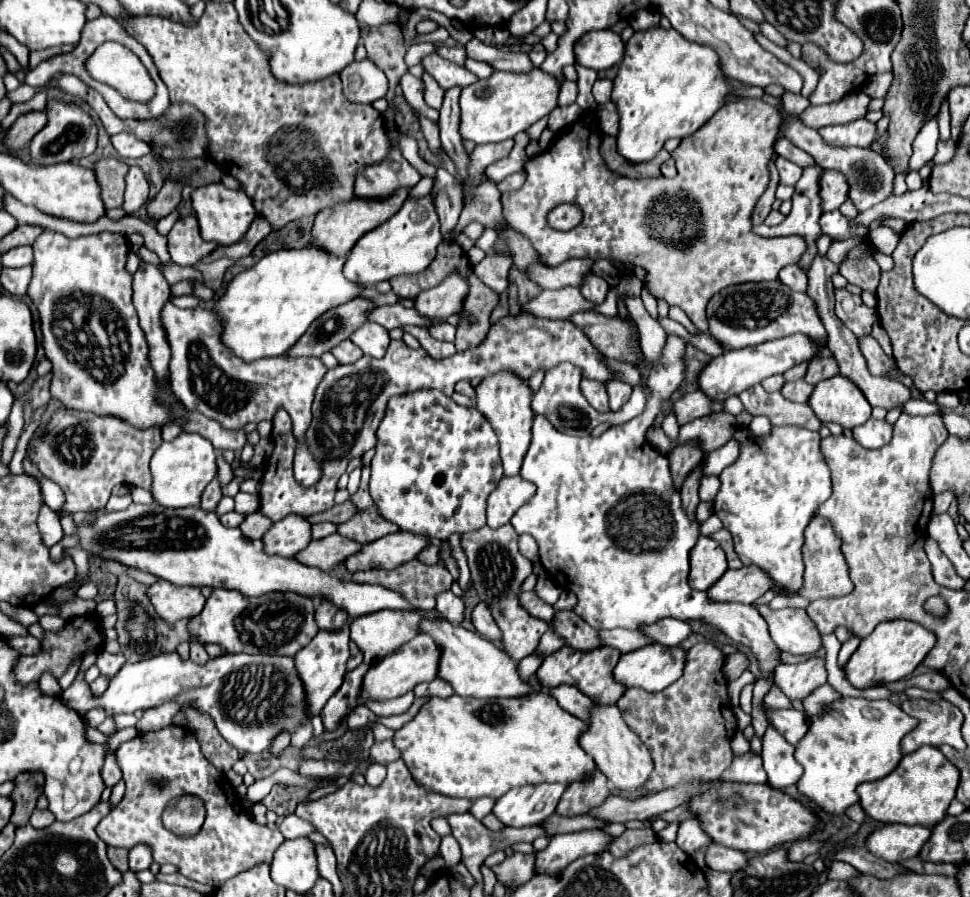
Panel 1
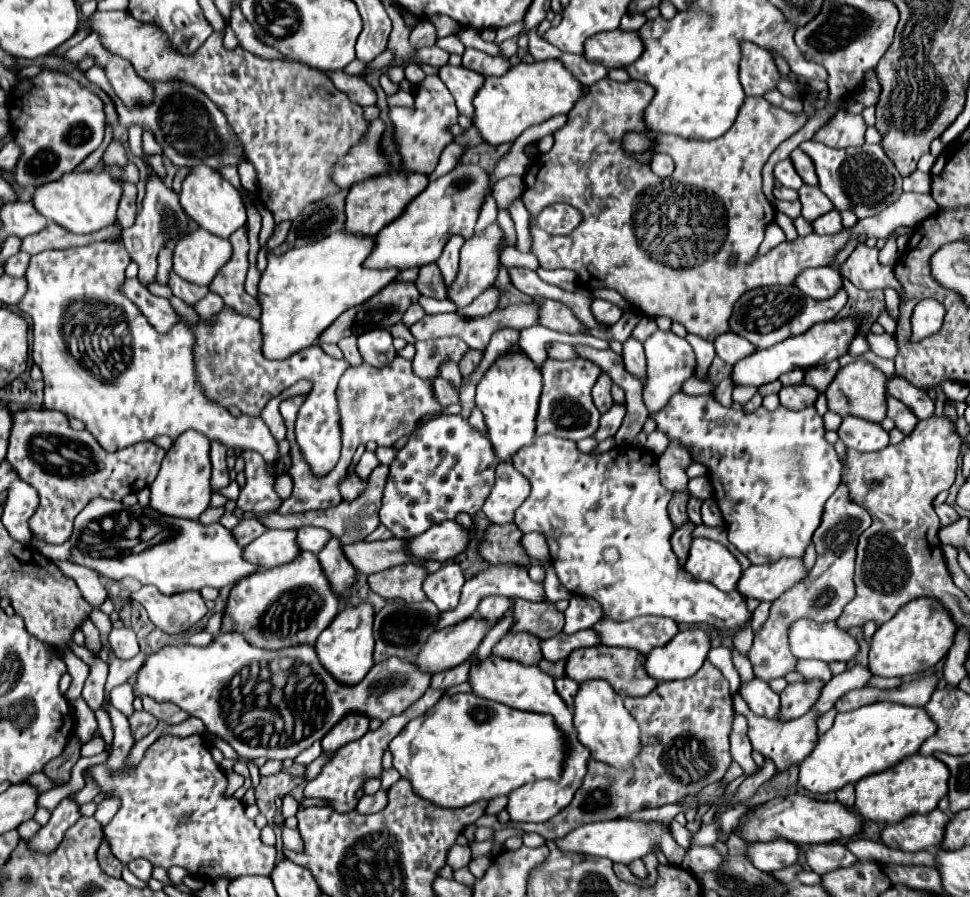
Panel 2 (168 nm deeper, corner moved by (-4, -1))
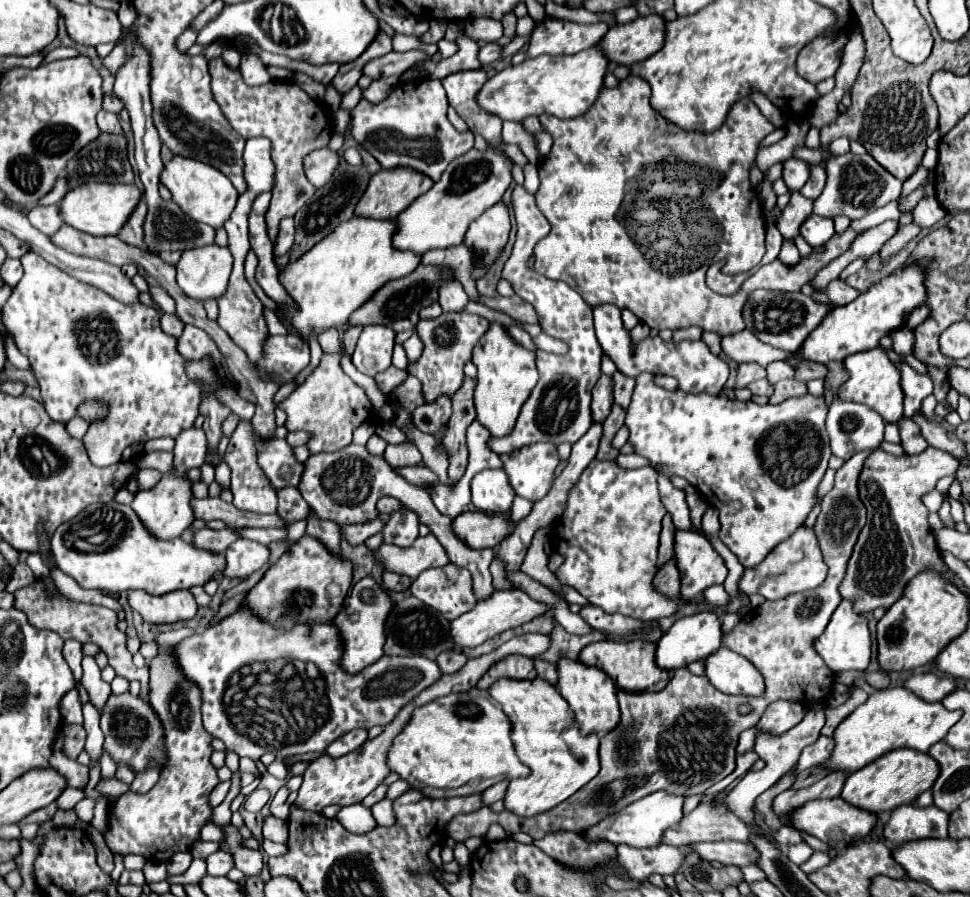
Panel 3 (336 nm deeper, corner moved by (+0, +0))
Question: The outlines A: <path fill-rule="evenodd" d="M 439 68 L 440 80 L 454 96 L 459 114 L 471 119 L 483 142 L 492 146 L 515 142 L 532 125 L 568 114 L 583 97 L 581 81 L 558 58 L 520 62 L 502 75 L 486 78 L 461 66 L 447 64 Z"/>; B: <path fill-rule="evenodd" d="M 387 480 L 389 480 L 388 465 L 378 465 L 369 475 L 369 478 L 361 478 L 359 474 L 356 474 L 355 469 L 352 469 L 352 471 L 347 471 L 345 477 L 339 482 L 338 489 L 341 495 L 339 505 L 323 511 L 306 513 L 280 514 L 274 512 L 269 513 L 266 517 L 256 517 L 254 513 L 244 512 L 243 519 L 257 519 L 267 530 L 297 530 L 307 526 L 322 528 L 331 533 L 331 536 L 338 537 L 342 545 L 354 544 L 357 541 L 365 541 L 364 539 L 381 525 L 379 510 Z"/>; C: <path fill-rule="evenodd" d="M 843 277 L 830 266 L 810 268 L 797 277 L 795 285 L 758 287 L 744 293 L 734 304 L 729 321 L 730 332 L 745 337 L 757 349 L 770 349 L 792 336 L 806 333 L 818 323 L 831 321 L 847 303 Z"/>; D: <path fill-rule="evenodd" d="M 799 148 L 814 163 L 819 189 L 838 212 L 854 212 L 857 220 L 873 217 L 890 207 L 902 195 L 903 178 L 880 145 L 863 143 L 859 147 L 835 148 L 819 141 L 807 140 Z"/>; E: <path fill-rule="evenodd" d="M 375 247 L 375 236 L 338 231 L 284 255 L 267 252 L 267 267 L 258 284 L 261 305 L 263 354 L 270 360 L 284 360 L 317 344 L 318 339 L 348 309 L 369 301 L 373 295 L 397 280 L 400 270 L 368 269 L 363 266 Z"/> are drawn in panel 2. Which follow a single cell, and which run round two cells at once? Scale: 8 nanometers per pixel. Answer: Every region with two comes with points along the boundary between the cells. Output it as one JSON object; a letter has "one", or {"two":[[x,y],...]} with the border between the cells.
{"A":{"two":[[485,78],[472,100],[474,109],[473,121]]},"B":{"two":[[369,478],[368,487],[361,495],[353,500],[341,502]]},"C":{"two":[[794,286],[818,299],[832,296],[842,288]]},"D":"one","E":"one"}

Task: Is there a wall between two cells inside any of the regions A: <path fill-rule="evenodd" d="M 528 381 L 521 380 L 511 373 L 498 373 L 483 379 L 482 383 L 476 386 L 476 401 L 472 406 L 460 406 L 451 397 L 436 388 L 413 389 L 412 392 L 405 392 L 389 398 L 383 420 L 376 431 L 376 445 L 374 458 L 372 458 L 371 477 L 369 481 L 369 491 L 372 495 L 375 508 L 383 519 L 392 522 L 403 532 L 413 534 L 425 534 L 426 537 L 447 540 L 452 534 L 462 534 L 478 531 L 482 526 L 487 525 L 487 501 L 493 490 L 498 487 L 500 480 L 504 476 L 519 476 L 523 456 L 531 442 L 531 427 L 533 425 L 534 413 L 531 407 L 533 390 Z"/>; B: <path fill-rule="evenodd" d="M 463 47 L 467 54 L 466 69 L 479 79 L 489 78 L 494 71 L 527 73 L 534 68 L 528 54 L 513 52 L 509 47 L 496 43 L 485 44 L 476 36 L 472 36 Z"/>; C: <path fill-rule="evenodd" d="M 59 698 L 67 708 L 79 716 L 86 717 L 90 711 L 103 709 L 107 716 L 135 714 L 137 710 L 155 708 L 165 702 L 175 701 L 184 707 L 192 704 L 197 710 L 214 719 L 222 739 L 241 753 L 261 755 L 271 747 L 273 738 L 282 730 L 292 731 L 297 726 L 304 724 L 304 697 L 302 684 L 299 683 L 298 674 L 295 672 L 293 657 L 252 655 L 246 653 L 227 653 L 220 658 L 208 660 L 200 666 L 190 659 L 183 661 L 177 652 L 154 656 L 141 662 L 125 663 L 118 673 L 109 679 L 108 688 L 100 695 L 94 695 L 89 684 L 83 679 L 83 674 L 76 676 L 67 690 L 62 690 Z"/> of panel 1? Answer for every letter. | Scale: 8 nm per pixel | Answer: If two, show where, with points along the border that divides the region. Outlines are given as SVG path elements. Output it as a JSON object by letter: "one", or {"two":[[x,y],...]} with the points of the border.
{"A":{"two":[[473,404],[487,417],[495,433],[504,475]]},"B":{"two":[[467,58],[486,61],[495,70]]},"C":"one"}

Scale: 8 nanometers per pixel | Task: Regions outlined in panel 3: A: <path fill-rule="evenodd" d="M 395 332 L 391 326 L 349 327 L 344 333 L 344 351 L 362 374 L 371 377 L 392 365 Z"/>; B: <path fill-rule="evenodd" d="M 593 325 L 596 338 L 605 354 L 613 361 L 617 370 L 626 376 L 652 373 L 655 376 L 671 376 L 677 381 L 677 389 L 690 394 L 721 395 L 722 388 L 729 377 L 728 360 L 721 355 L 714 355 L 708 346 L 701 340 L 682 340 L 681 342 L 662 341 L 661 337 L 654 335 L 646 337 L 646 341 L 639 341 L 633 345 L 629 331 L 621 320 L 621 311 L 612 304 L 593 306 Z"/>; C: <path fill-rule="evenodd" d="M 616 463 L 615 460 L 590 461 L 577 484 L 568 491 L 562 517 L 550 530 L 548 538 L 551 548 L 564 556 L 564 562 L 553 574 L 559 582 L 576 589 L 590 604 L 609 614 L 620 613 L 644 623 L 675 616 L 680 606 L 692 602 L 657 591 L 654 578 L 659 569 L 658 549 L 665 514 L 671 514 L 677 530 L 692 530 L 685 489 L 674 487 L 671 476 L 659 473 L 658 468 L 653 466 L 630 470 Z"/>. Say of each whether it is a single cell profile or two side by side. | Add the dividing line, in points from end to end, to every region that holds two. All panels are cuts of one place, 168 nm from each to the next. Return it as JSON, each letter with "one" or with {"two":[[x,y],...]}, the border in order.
{"A":{"two":[[363,326],[356,341],[351,356]]},"B":"one","C":{"two":[[659,473],[656,479],[659,498],[667,512]]}}

